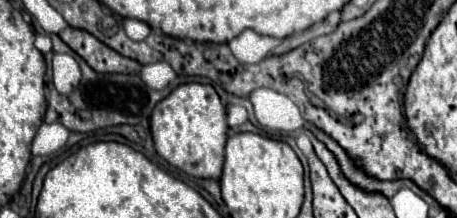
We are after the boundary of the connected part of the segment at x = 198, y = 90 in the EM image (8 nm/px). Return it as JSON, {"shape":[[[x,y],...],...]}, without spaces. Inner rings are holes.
{"shape":[[[183,83],[155,105],[151,113],[151,135],[157,153],[177,169],[193,177],[219,179],[227,143],[225,105],[217,91],[205,83]]]}

